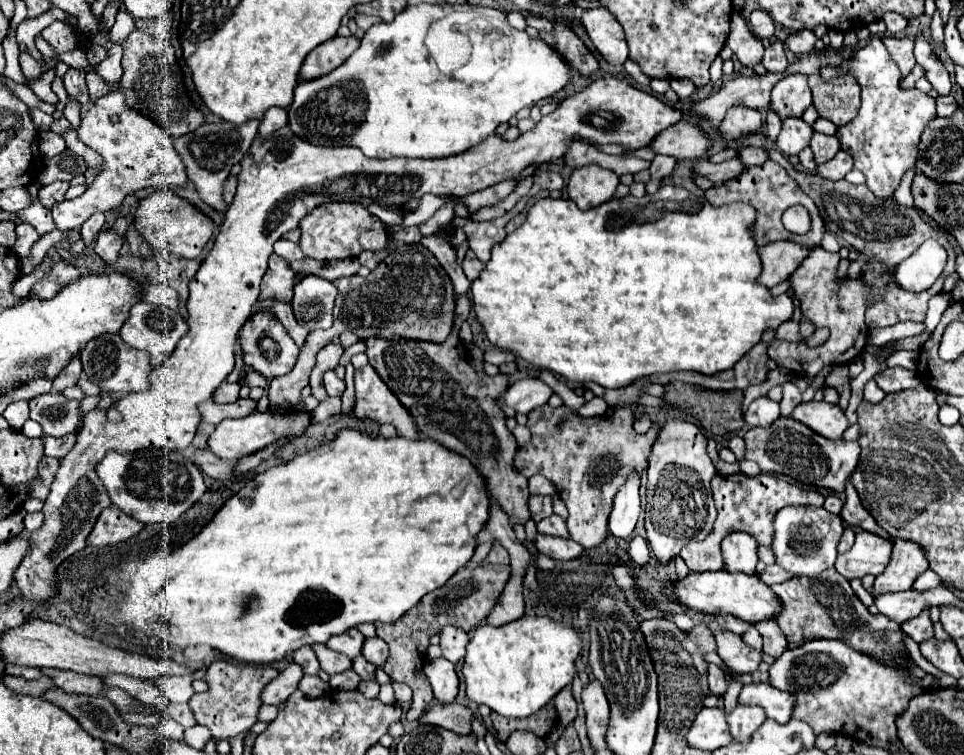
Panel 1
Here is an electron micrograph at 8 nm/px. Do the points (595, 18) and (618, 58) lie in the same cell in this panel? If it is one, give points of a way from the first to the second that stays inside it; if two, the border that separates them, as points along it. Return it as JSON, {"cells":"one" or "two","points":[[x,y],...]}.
{"cells":"one","points":[[607,38]]}

